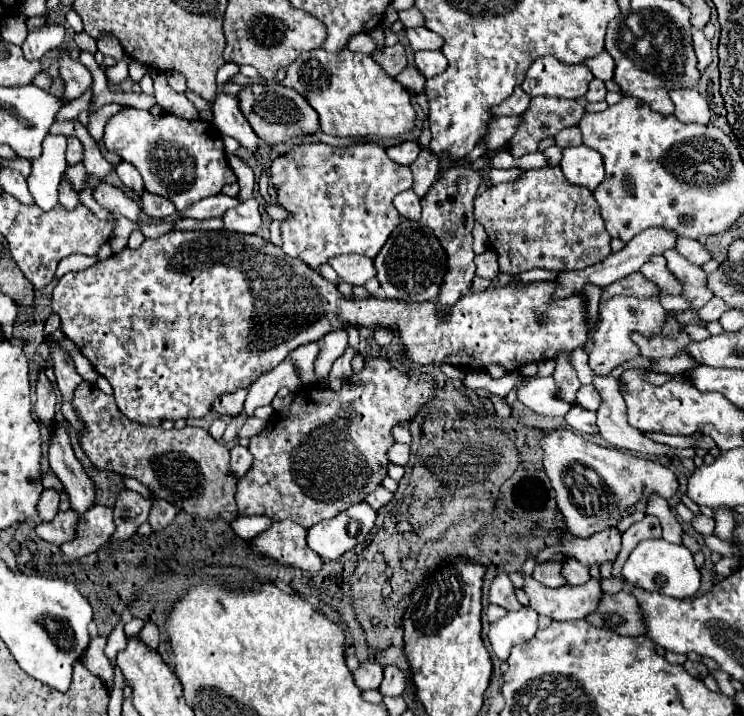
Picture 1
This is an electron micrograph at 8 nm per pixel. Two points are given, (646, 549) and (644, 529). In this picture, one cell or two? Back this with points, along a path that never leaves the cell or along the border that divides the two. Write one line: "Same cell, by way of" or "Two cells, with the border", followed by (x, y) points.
Two cells, with the border (627, 585), (627, 580), (625, 580), (625, 576), (621, 572), (633, 548), (641, 540), (655, 540), (655, 538), (662, 537)

